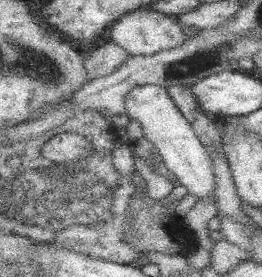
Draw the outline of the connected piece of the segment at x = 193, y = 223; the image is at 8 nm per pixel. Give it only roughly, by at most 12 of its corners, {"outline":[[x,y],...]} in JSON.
{"outline":[[199,199],[182,218],[198,246],[210,256],[217,242],[208,223],[218,215],[217,201]]}

